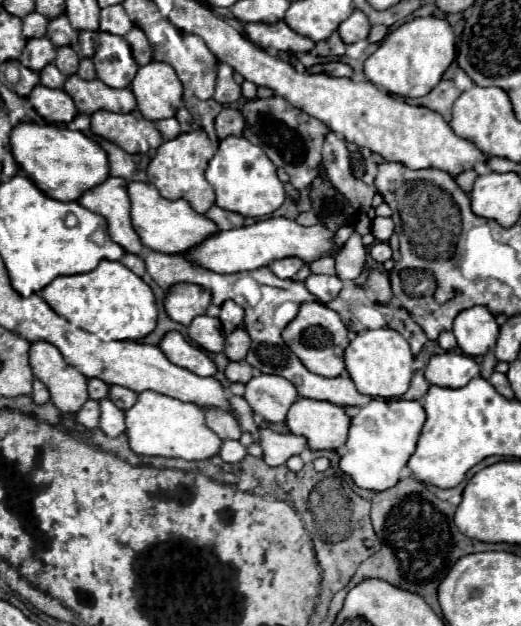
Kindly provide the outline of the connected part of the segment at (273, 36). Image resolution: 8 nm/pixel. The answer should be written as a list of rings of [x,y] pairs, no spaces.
[[[283,20],[275,22],[275,24],[261,24],[261,22],[251,22],[251,24],[245,24],[245,34],[247,38],[261,46],[261,48],[275,48],[279,52],[293,52],[293,54],[299,54],[299,52],[309,52],[315,42],[301,36],[301,34],[295,34]]]

